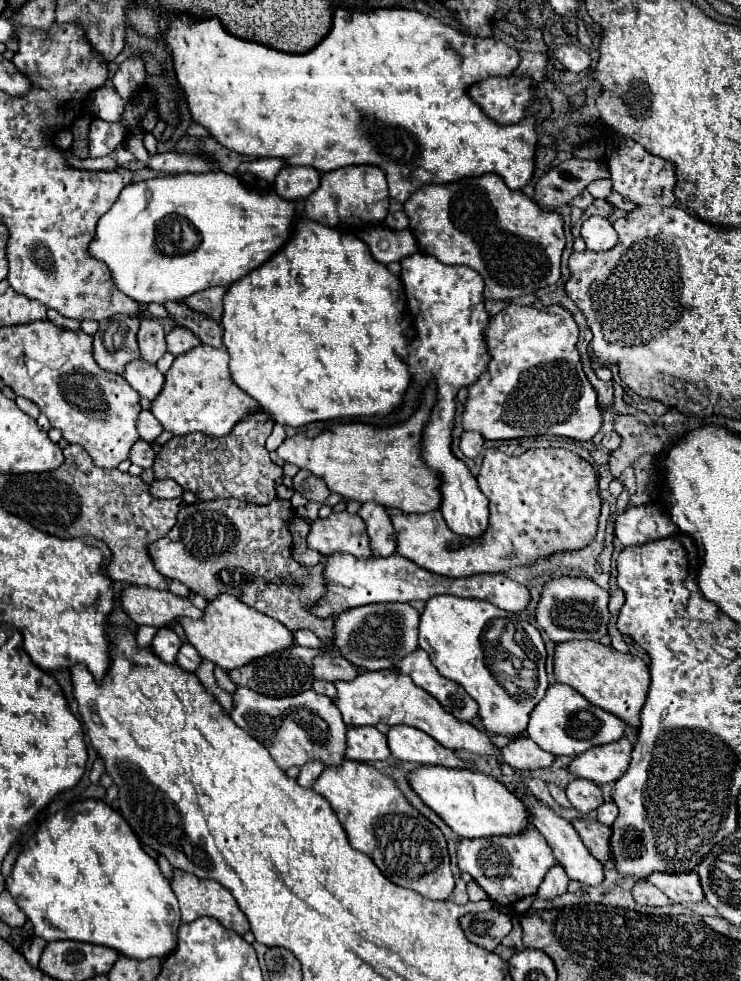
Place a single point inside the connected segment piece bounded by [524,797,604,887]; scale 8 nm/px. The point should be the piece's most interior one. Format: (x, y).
(569, 850)

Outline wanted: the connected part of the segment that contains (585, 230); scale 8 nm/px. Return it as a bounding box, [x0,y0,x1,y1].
[580,215,618,251]

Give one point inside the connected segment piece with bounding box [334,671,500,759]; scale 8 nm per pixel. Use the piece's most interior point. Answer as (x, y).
(376, 696)

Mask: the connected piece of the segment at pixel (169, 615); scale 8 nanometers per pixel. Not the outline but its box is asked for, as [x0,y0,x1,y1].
[122,585,204,629]

